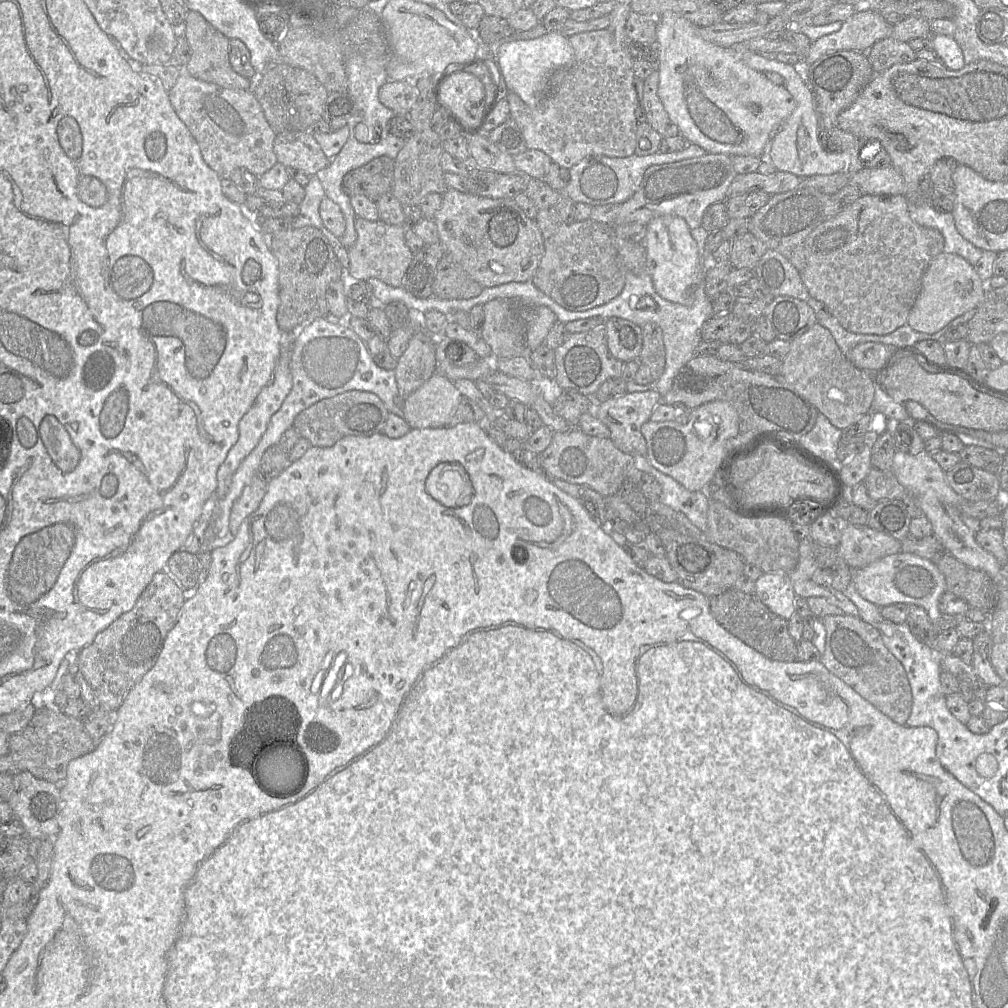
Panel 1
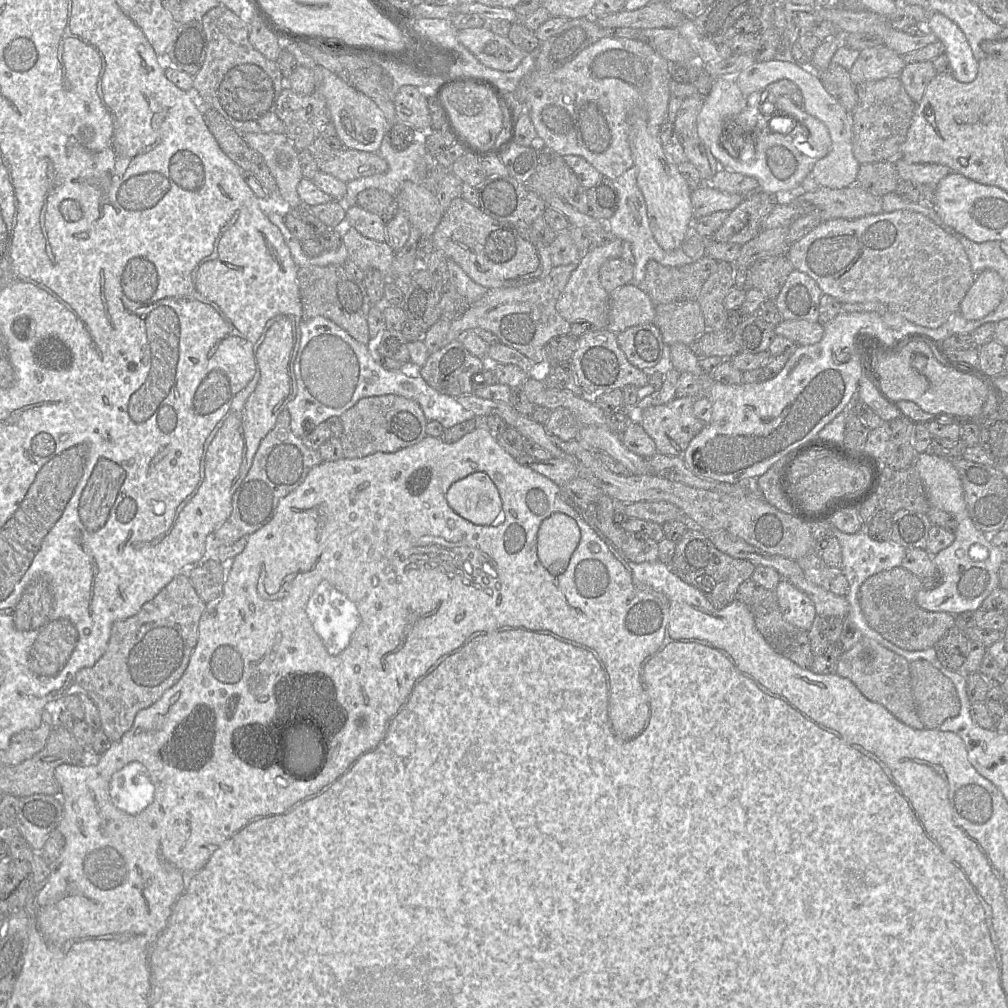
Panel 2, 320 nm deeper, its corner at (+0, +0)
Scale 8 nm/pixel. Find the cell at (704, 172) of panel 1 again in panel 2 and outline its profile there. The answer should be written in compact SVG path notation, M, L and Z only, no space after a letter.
M614 238L606 245L592 248L583 254L576 269L559 297L556 309L558 313L570 324L576 322L587 322L597 330L607 329L610 312L610 294L602 287L599 280L599 270L608 260L620 258L623 241Z

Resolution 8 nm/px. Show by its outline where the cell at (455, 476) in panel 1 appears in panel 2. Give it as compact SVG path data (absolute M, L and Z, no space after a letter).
M474 472L453 483L446 500L459 516L476 525L497 526L503 522L499 491L485 472Z

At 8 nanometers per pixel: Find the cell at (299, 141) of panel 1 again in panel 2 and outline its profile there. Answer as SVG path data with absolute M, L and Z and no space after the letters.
M317 137L306 150L312 153L319 171L330 174L344 183L384 174L388 170L387 162L377 153L349 148L333 150L328 148L321 137Z

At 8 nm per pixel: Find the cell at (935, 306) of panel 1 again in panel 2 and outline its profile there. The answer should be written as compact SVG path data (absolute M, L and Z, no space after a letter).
M984 270L975 275L959 312L967 320L979 320L997 308L1003 295L1004 282L1000 275L994 270Z

